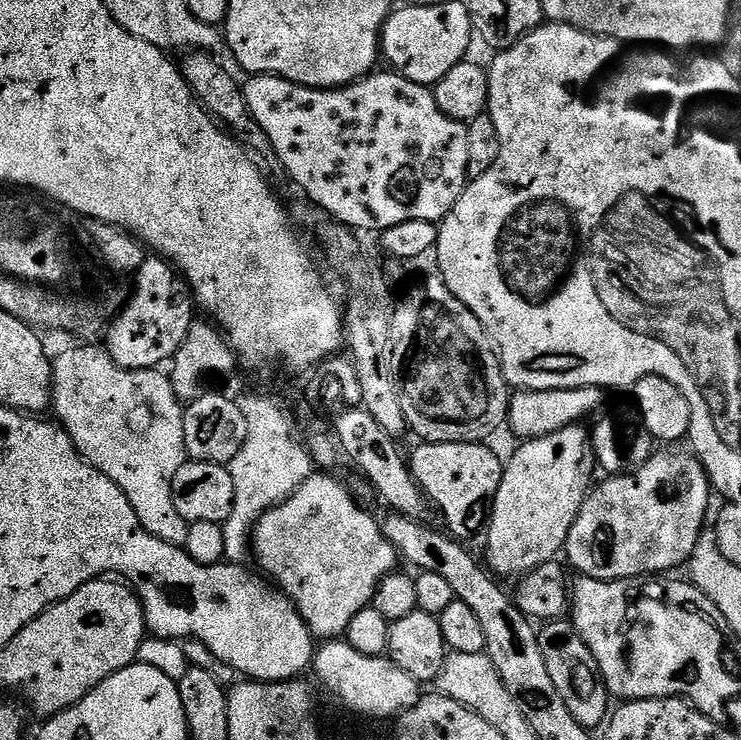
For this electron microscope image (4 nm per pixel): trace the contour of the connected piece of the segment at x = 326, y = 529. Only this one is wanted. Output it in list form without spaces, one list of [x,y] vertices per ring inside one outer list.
[[[319,474],[307,476],[285,500],[281,501],[280,504],[275,504],[269,512],[262,513],[252,530],[250,552],[253,557],[256,555],[256,560],[260,563],[261,569],[259,568],[259,571],[263,573],[279,591],[283,592],[284,595],[288,597],[289,602],[296,607],[298,614],[304,619],[304,624],[308,627],[312,636],[315,637],[317,641],[327,642],[343,637],[345,633],[347,633],[348,626],[354,618],[354,614],[358,614],[362,609],[371,605],[372,595],[376,592],[377,585],[384,580],[384,577],[390,576],[393,572],[397,571],[398,553],[396,548],[385,539],[379,521],[375,520],[366,509],[356,508],[355,498],[352,497],[334,477],[328,476],[332,474],[320,475],[324,476],[319,476]]]

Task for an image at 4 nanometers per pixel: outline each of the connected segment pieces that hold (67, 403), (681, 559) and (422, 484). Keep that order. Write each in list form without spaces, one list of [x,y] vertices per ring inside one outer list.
[[[80,342],[76,349],[55,355],[52,360],[50,408],[56,411],[55,419],[72,439],[73,446],[80,451],[81,456],[102,474],[106,474],[106,478],[110,478],[110,482],[114,482],[122,494],[126,494],[143,528],[154,534],[154,538],[162,538],[162,542],[183,546],[189,523],[182,518],[182,514],[178,514],[178,510],[174,510],[172,476],[178,474],[190,457],[184,441],[182,401],[174,394],[171,379],[162,373],[155,368],[120,368],[110,358],[107,347]]]
[[[660,450],[653,451],[652,455],[648,457],[646,463],[641,464],[635,471],[629,470],[623,474],[612,474],[607,477],[608,481],[605,484],[600,484],[591,489],[585,495],[581,505],[580,513],[576,515],[574,526],[570,526],[570,534],[568,541],[563,546],[563,551],[568,552],[568,560],[577,569],[575,570],[581,576],[589,576],[595,580],[627,580],[629,578],[648,578],[653,574],[668,574],[671,568],[687,565],[690,554],[694,550],[694,546],[698,542],[701,532],[705,531],[706,524],[704,519],[708,516],[708,503],[714,497],[714,489],[708,482],[708,475],[706,470],[696,459],[695,455],[684,452],[672,452],[676,450],[664,450],[668,452],[660,452]]]
[[[420,442],[417,445],[412,452],[412,460],[410,456],[410,471],[417,487],[424,492],[427,503],[431,507],[433,504],[440,511],[447,535],[461,542],[468,542],[476,531],[479,533],[485,527],[490,501],[500,484],[502,460],[499,460],[484,442],[474,444]]]

